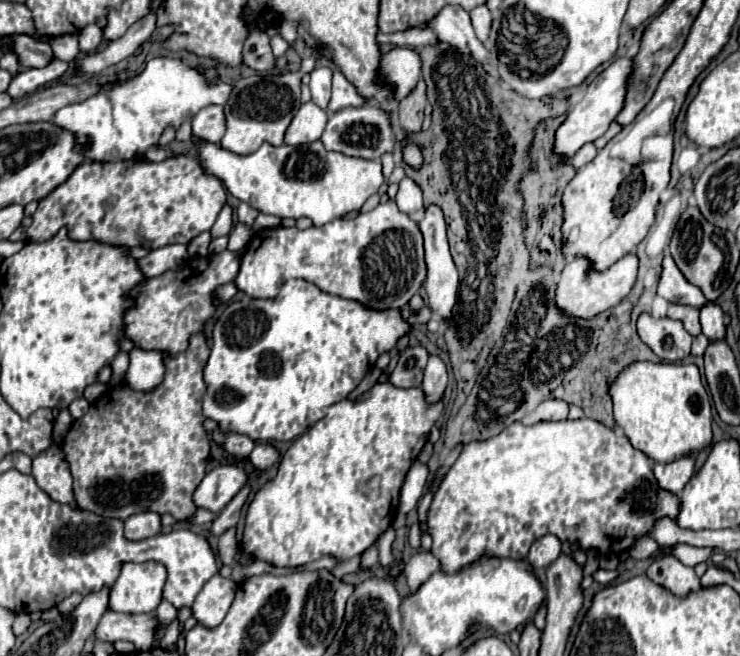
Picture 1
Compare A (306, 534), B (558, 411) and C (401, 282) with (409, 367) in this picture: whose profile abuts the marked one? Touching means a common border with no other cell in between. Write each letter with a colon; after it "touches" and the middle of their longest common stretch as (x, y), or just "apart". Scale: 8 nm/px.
A: touches (402, 387)
B: apart
C: apart

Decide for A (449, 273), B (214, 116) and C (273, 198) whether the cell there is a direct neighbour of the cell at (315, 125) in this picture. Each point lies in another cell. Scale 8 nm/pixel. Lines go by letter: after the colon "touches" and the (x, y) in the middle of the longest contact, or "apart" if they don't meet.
A: apart
B: apart
C: touches (302, 144)

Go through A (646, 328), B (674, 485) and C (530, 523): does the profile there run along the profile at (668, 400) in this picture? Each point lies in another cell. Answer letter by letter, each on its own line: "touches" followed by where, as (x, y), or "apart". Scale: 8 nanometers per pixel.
A: touches (673, 361)
B: touches (674, 459)
C: touches (634, 446)

